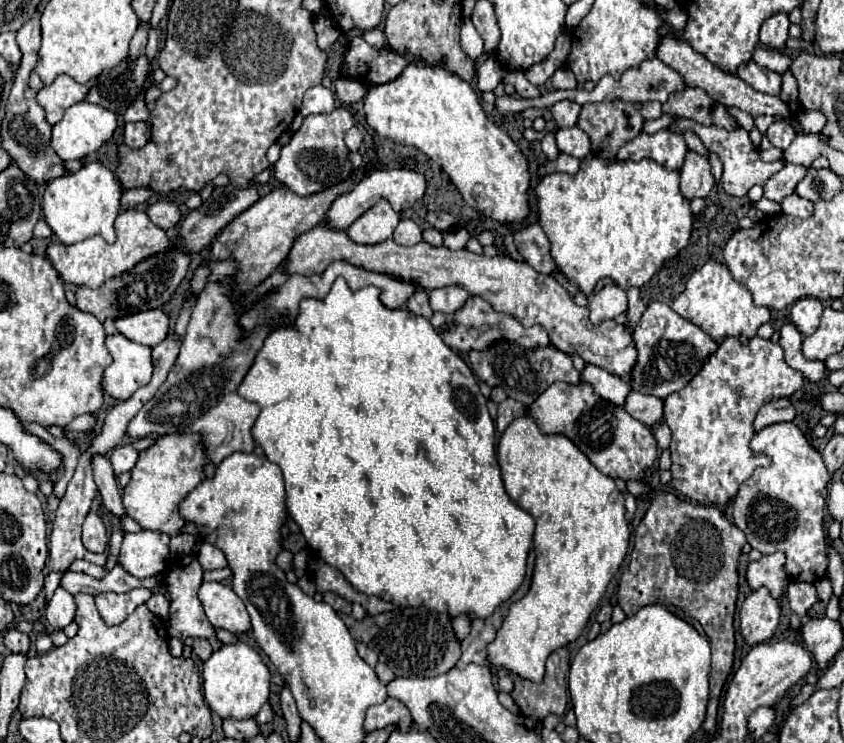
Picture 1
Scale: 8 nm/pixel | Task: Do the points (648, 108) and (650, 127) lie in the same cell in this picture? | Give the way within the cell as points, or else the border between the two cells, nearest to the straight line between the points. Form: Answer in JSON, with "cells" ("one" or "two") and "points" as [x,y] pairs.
{"cells":"two","points":[[645,120],[650,121],[653,119],[658,119],[659,117],[662,117],[664,114]]}

